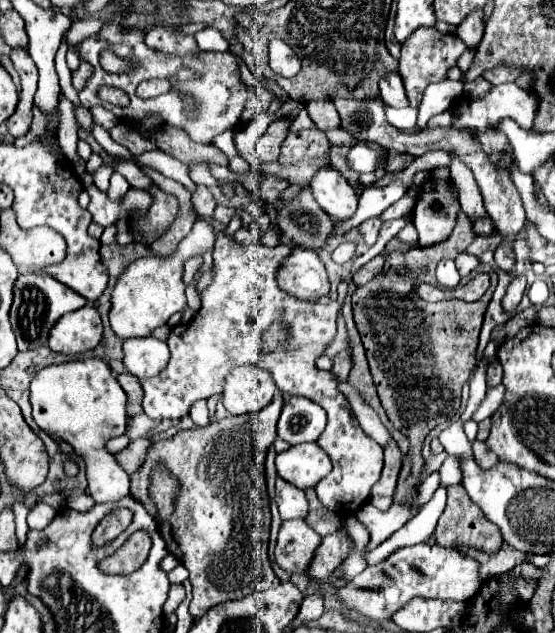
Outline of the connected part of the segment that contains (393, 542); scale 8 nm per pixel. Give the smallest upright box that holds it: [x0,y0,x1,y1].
[365,488,447,566]

